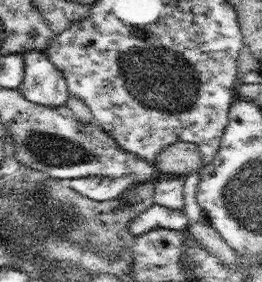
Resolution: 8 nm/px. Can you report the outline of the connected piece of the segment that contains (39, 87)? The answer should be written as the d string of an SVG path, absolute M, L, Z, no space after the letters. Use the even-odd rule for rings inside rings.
M30 50L22 55L24 77L18 89L32 103L61 106L70 96L66 78L43 50Z

